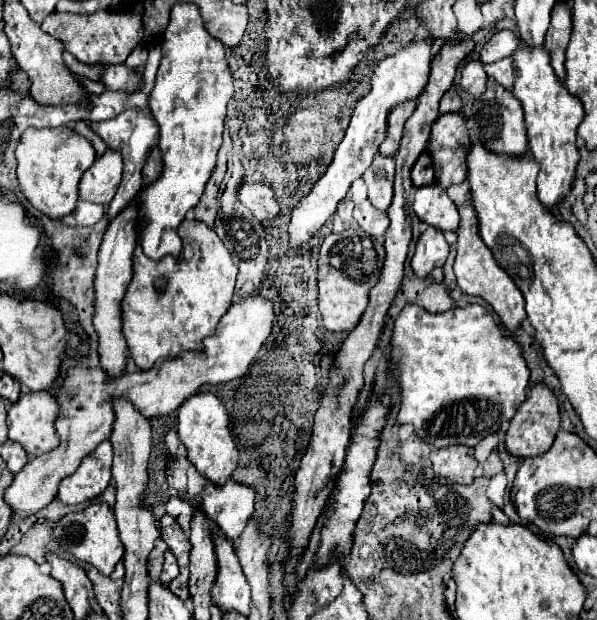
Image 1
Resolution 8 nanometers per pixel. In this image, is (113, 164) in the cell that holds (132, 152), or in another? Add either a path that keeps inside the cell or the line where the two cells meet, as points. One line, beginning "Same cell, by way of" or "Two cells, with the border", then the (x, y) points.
Two cells, with the border (106, 206), (109, 206), (113, 197), (117, 194), (122, 183), (124, 171), (123, 158), (120, 156), (120, 153), (109, 149)

